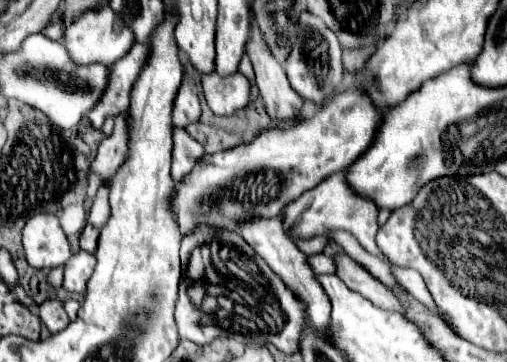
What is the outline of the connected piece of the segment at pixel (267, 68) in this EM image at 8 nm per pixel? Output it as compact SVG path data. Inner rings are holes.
M252 20L252 36L246 44L246 54L252 60L256 72L256 84L260 88L262 102L270 118L280 122L294 122L300 118L302 98L292 90L282 66L268 52L268 46Z

